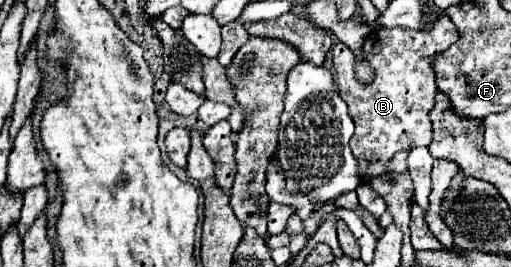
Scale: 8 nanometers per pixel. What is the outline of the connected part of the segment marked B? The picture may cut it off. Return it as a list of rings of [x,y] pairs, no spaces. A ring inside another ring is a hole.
[[[439,16],[431,28],[431,32],[417,32],[417,30],[407,30],[407,28],[391,28],[391,30],[373,30],[367,36],[367,42],[363,46],[367,62],[375,68],[375,80],[367,86],[359,84],[353,76],[353,62],[355,56],[353,52],[343,44],[337,42],[333,48],[333,70],[337,76],[337,90],[341,98],[349,104],[349,116],[355,122],[355,134],[351,138],[351,150],[359,166],[359,176],[361,178],[383,178],[387,174],[389,166],[387,162],[399,152],[415,146],[429,146],[431,144],[431,120],[429,112],[435,106],[435,94],[437,94],[437,84],[435,84],[435,72],[431,70],[431,62],[435,56],[445,52],[451,44],[459,40],[459,30],[457,26],[449,20]]]

